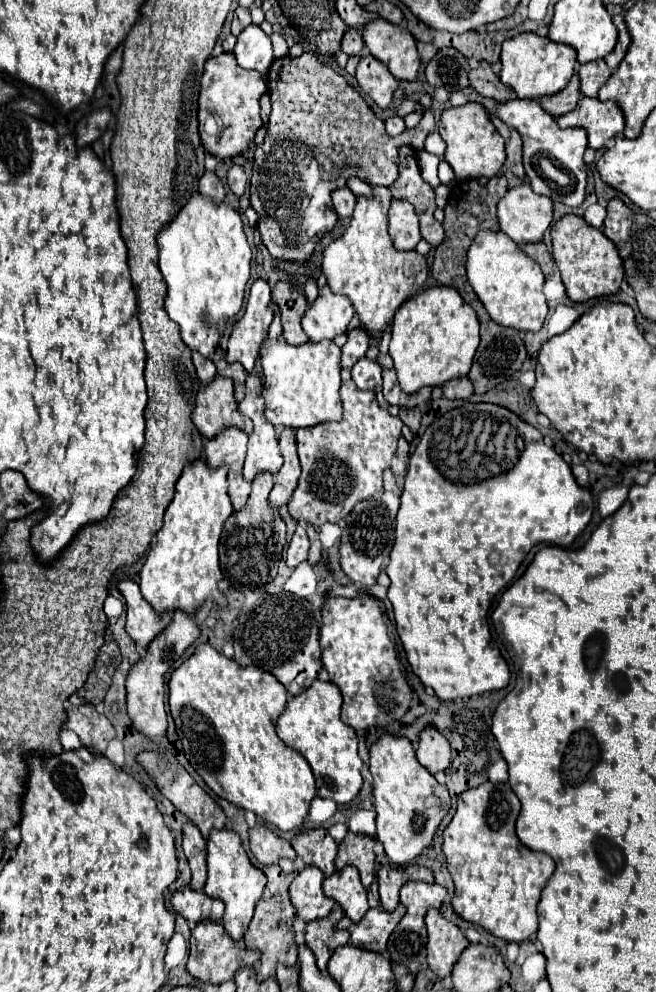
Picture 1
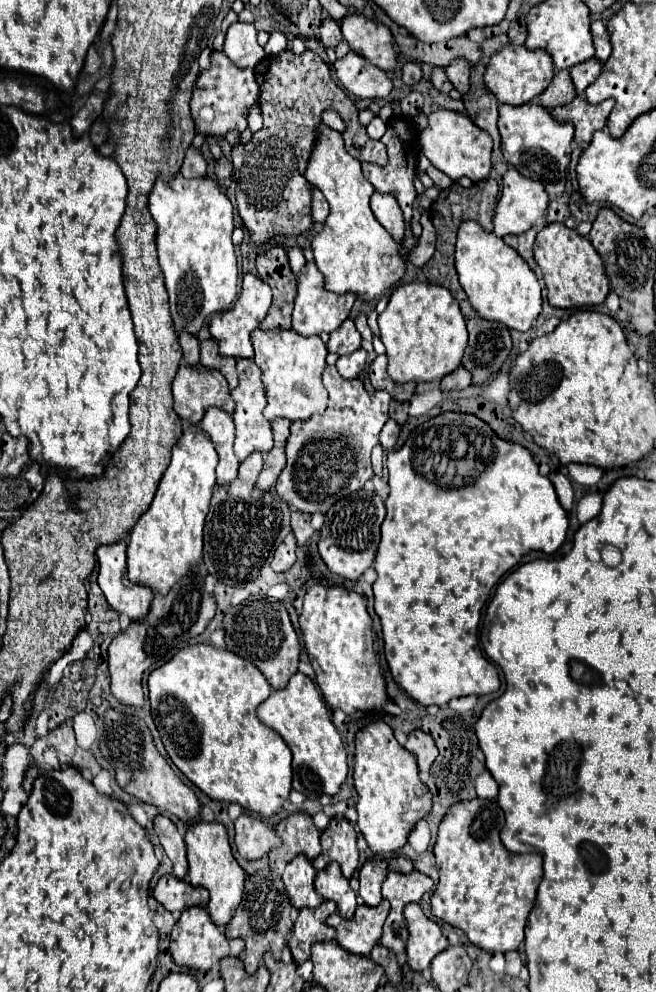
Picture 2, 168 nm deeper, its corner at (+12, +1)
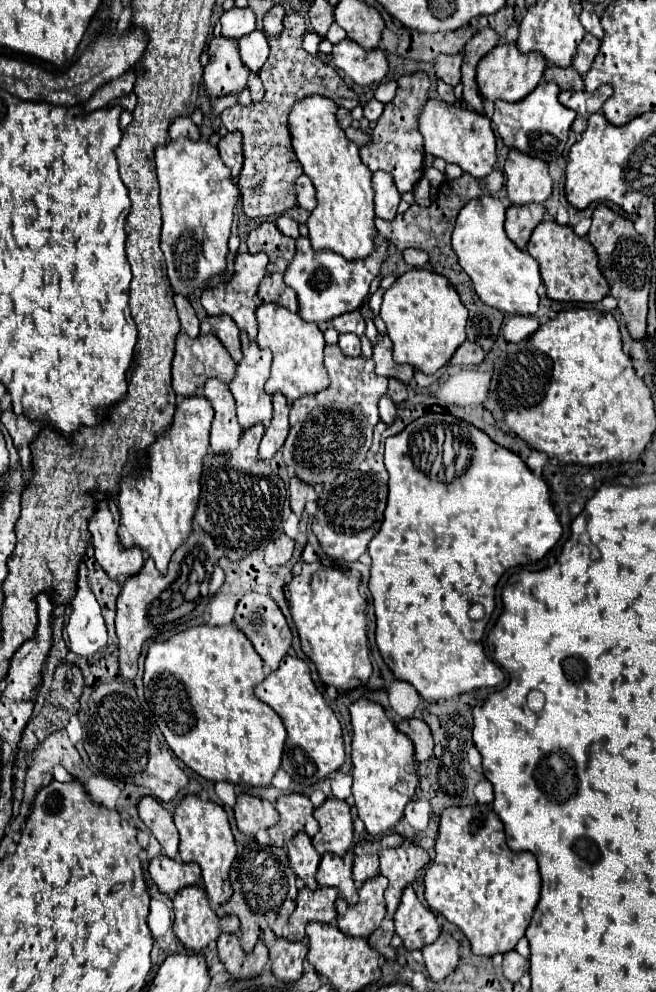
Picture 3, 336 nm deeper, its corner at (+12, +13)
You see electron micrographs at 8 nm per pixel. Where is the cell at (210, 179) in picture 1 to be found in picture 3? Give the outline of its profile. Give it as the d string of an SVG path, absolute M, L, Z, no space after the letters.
M178 117L170 123L170 139L178 139L178 137L188 137L192 141L200 139L198 127L192 123L190 117Z

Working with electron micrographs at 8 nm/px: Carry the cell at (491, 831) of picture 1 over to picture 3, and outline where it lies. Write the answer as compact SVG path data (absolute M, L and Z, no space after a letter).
M474 805L474 807L468 807L468 809L446 809L440 815L440 829L438 829L438 839L436 839L436 857L430 863L430 867L426 869L426 873L424 873L424 899L426 899L426 903L430 905L432 911L442 913L450 923L454 923L466 935L474 955L484 955L484 957L492 957L496 953L504 955L504 953L512 951L516 947L516 943L524 937L524 933L526 933L526 929L530 925L532 913L536 909L536 903L540 899L540 873L538 873L536 857L532 857L532 853L510 853L510 849L506 845L502 821L496 817L496 813L492 811L490 805Z

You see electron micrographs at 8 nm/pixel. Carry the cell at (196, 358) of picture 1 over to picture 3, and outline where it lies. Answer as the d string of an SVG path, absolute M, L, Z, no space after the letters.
M180 293L174 295L174 303L176 303L176 309L178 309L178 317L180 317L180 323L182 323L182 329L190 335L190 337L196 337L198 335L198 317L192 309L192 305L188 303L188 299Z

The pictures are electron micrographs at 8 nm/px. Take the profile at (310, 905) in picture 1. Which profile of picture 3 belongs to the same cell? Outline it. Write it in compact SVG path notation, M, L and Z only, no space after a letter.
M296 833L288 841L286 851L288 851L288 859L290 859L294 873L304 881L306 887L316 889L318 887L316 869L318 869L318 863L320 863L320 855L312 847L312 839L306 833Z

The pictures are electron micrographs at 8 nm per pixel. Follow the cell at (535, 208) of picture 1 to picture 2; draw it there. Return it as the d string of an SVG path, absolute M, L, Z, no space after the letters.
M508 169L502 179L502 193L494 209L494 235L520 235L544 217L548 207L548 195L540 181L532 181Z

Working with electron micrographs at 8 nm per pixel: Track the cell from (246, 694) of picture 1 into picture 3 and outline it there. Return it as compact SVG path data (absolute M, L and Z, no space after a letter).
M234 623L222 625L222 627L214 627L214 625L196 625L196 627L188 627L186 631L180 631L176 635L172 635L166 641L156 641L150 643L148 653L146 653L146 663L144 663L144 695L146 701L154 713L156 725L160 727L168 747L174 751L174 755L184 761L192 771L196 771L198 775L202 775L208 781L230 781L230 783L246 783L252 787L266 787L270 785L274 773L280 769L280 759L282 759L282 751L284 751L284 741L286 741L286 729L282 725L282 719L278 717L278 713L268 707L266 703L262 703L256 695L254 695L254 685L258 685L264 679L264 663L260 661L260 655L254 651L250 639L236 629Z

